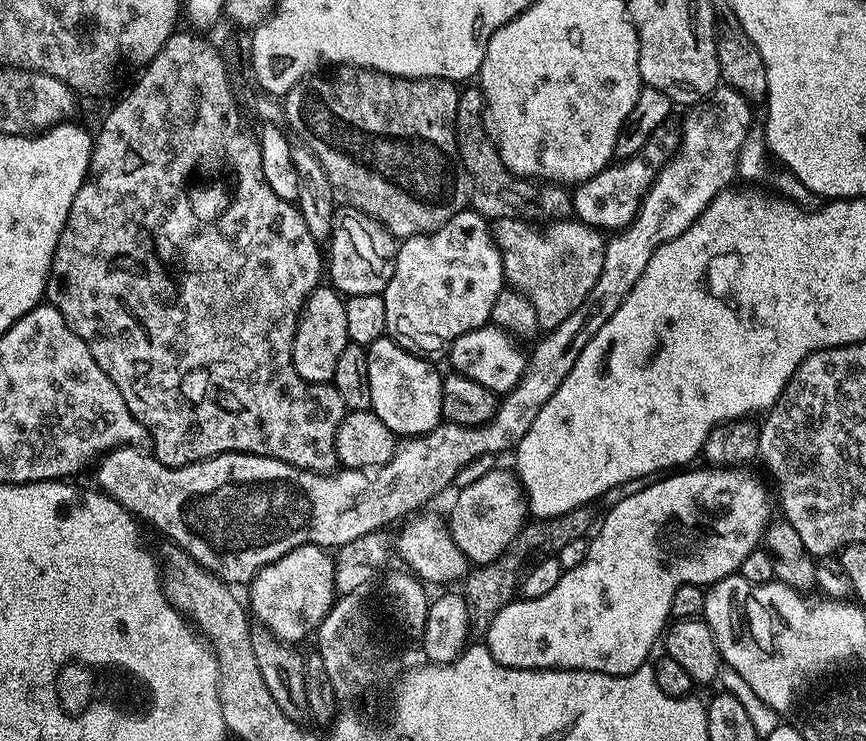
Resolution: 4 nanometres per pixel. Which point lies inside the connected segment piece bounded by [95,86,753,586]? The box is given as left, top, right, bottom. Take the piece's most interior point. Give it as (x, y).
(235, 513)

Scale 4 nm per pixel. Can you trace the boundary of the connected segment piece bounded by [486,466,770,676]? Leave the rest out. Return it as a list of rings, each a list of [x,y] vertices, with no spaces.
[[[703,466],[704,468],[693,467],[691,470],[676,470],[671,474],[665,475],[663,478],[653,479],[646,486],[646,490],[642,490],[638,494],[630,494],[626,498],[622,498],[622,502],[611,505],[607,509],[608,513],[604,516],[604,521],[599,524],[595,529],[594,535],[588,540],[588,553],[586,558],[582,558],[582,562],[578,562],[578,566],[567,569],[562,574],[562,578],[558,578],[558,586],[554,586],[554,590],[550,590],[546,594],[542,594],[542,598],[534,598],[533,600],[526,600],[523,598],[517,598],[512,601],[512,603],[507,604],[502,610],[498,610],[498,614],[494,618],[494,622],[490,622],[488,631],[486,633],[486,646],[490,650],[490,654],[494,659],[497,660],[502,666],[507,668],[539,668],[541,670],[563,670],[565,672],[601,672],[602,674],[610,674],[611,676],[625,676],[630,674],[634,670],[641,668],[643,664],[649,663],[650,657],[648,655],[652,652],[652,647],[657,647],[658,641],[663,637],[666,631],[666,625],[669,623],[670,617],[672,616],[672,603],[674,602],[674,590],[678,590],[678,586],[683,584],[699,584],[701,586],[711,586],[717,584],[722,578],[739,573],[740,567],[742,566],[742,558],[746,558],[746,554],[750,554],[756,547],[761,543],[763,530],[766,526],[769,514],[768,513],[768,496],[770,500],[770,492],[763,488],[754,477],[748,473],[748,470],[741,470],[740,468],[717,468],[715,466]]]

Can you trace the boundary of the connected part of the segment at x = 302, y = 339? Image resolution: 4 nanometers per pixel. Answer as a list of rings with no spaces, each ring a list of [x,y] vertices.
[[[318,286],[304,301],[300,316],[296,319],[296,333],[292,342],[292,365],[306,382],[327,384],[334,378],[338,357],[346,350],[349,338],[346,334],[345,297],[331,286]]]

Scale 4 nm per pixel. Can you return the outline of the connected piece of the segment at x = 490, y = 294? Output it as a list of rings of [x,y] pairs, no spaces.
[[[465,210],[454,214],[454,218],[450,218],[450,222],[446,222],[446,226],[442,226],[433,232],[427,232],[424,236],[409,236],[396,249],[396,265],[394,266],[394,274],[390,278],[390,282],[384,287],[382,293],[384,305],[386,306],[386,333],[397,344],[404,347],[407,352],[415,352],[417,354],[432,354],[428,352],[444,352],[447,353],[459,336],[466,334],[470,330],[478,330],[485,327],[491,321],[492,311],[494,310],[494,302],[498,298],[498,294],[504,291],[506,281],[504,279],[504,267],[502,266],[502,258],[500,251],[496,245],[496,241],[492,239],[490,224],[485,217],[481,216],[475,210]]]

